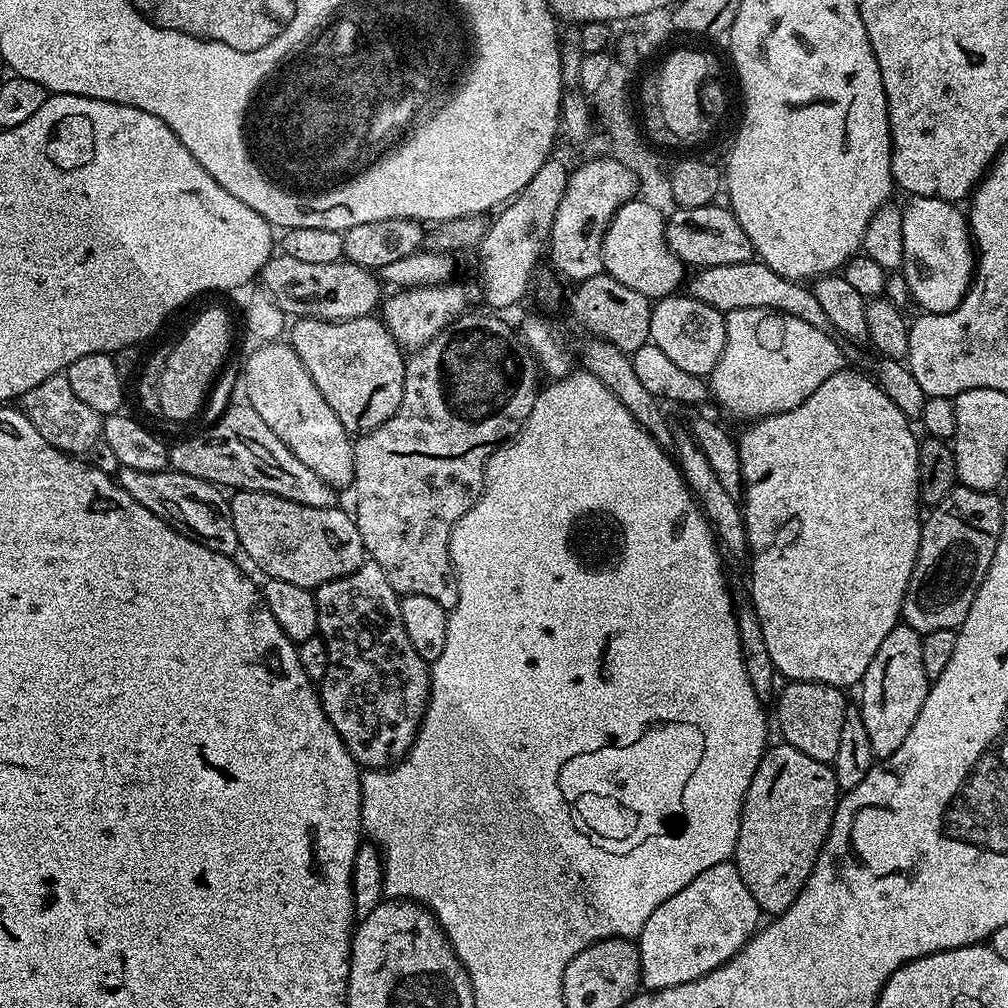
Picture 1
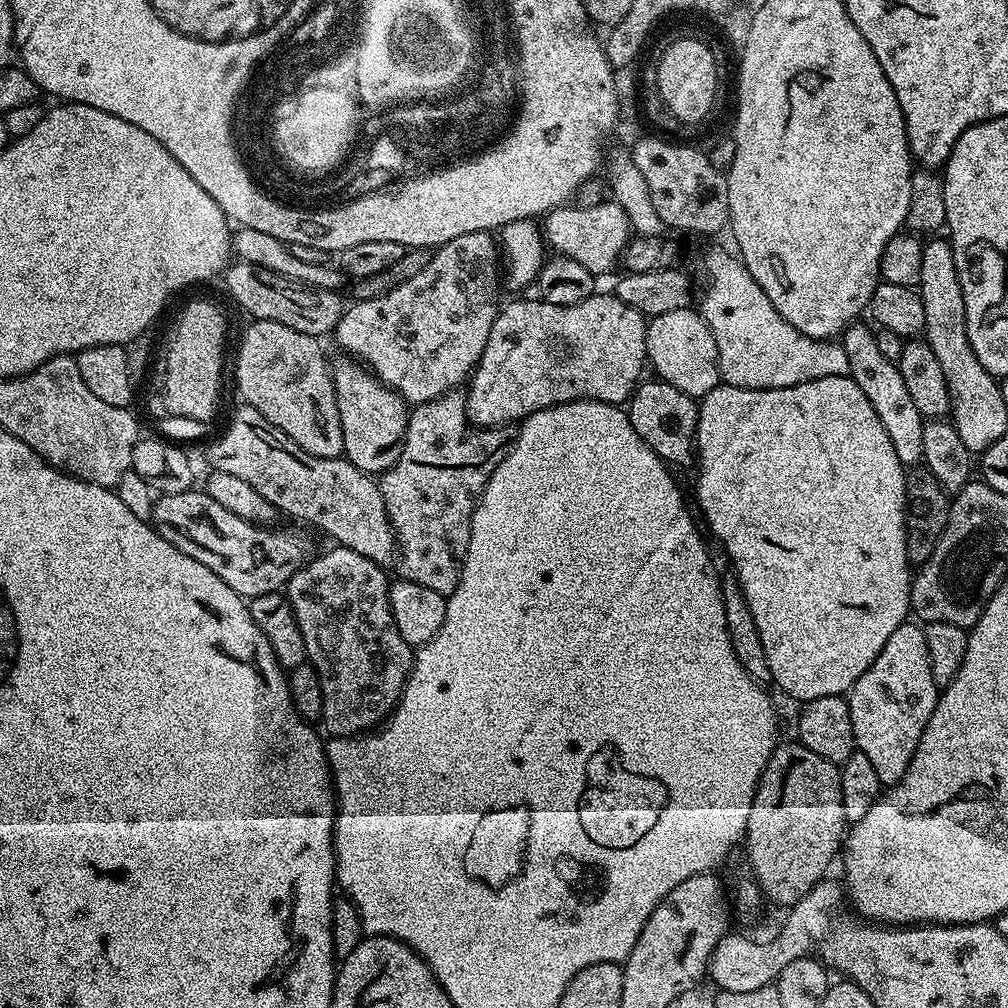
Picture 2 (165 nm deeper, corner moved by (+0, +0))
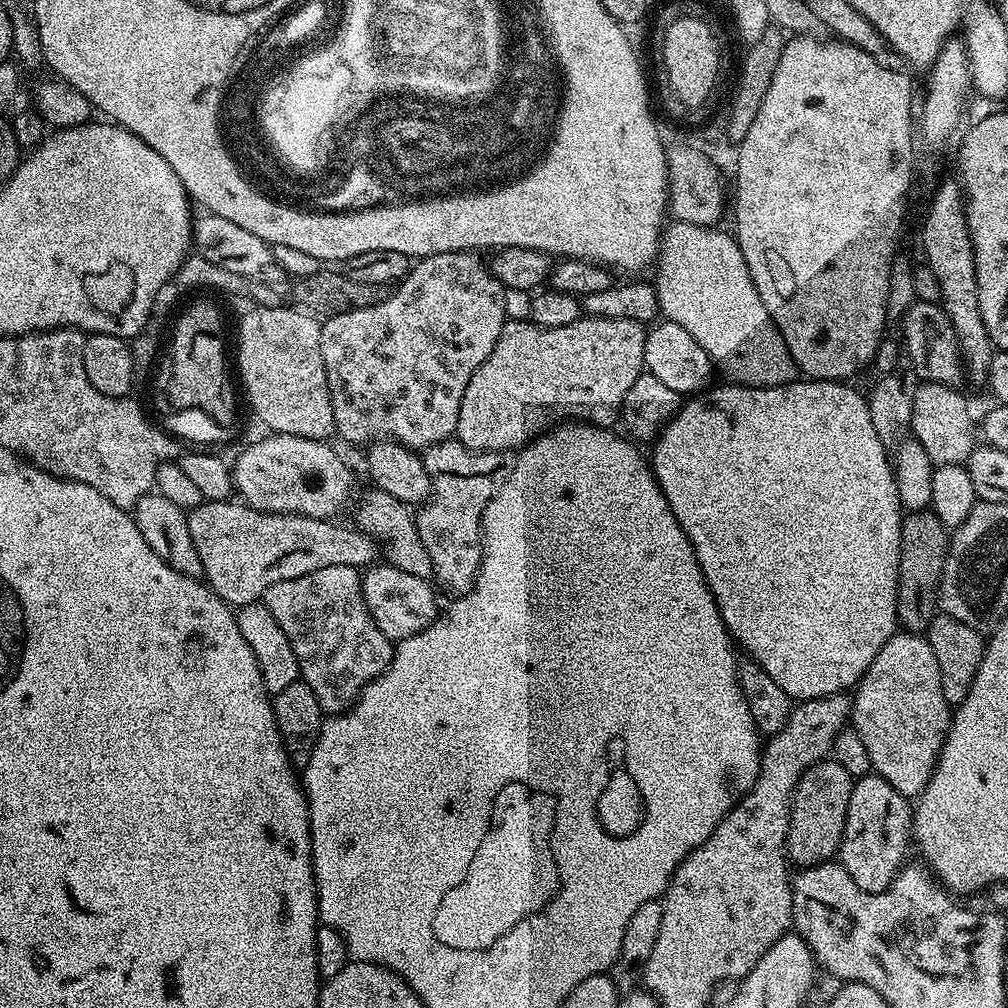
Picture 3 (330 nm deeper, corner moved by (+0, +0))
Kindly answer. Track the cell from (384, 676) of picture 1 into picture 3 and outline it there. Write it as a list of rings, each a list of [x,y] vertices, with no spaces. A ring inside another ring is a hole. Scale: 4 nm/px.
[[[326,566],[323,570],[302,574],[302,578],[274,582],[274,586],[264,592],[262,602],[270,614],[274,614],[278,626],[282,626],[282,634],[286,634],[290,646],[294,646],[300,679],[306,682],[306,686],[310,686],[310,690],[314,690],[314,698],[318,698],[318,706],[324,711],[325,717],[347,712],[360,697],[360,691],[382,675],[386,666],[390,666],[393,641],[388,640],[370,618],[370,610],[362,594],[362,576],[357,569],[350,566]]]

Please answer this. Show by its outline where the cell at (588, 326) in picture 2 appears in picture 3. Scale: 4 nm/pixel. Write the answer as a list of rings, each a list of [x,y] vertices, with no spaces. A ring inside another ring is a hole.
[[[581,315],[579,320],[570,322],[570,326],[557,328],[539,328],[531,319],[505,319],[502,334],[498,334],[498,342],[494,342],[494,350],[490,350],[490,358],[474,370],[470,382],[466,386],[466,394],[462,394],[462,406],[458,410],[458,426],[454,433],[455,439],[460,440],[470,450],[475,452],[511,452],[519,450],[526,444],[531,444],[538,436],[557,427],[561,422],[576,421],[596,424],[599,428],[612,428],[617,423],[620,407],[626,398],[626,390],[634,386],[634,382],[645,371],[644,355],[646,354],[646,338],[648,337],[645,325],[630,318],[608,318],[590,315]]]

